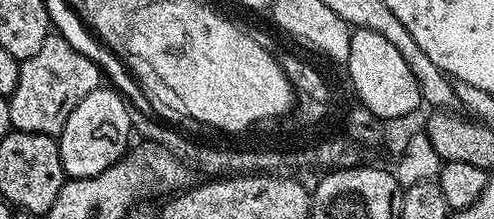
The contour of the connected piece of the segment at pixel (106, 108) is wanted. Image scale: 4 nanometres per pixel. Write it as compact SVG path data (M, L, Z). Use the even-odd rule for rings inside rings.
M100 87L89 91L89 95L69 111L65 127L57 134L64 174L68 178L96 177L120 160L129 149L127 140L131 137L131 115L132 110L118 89Z

